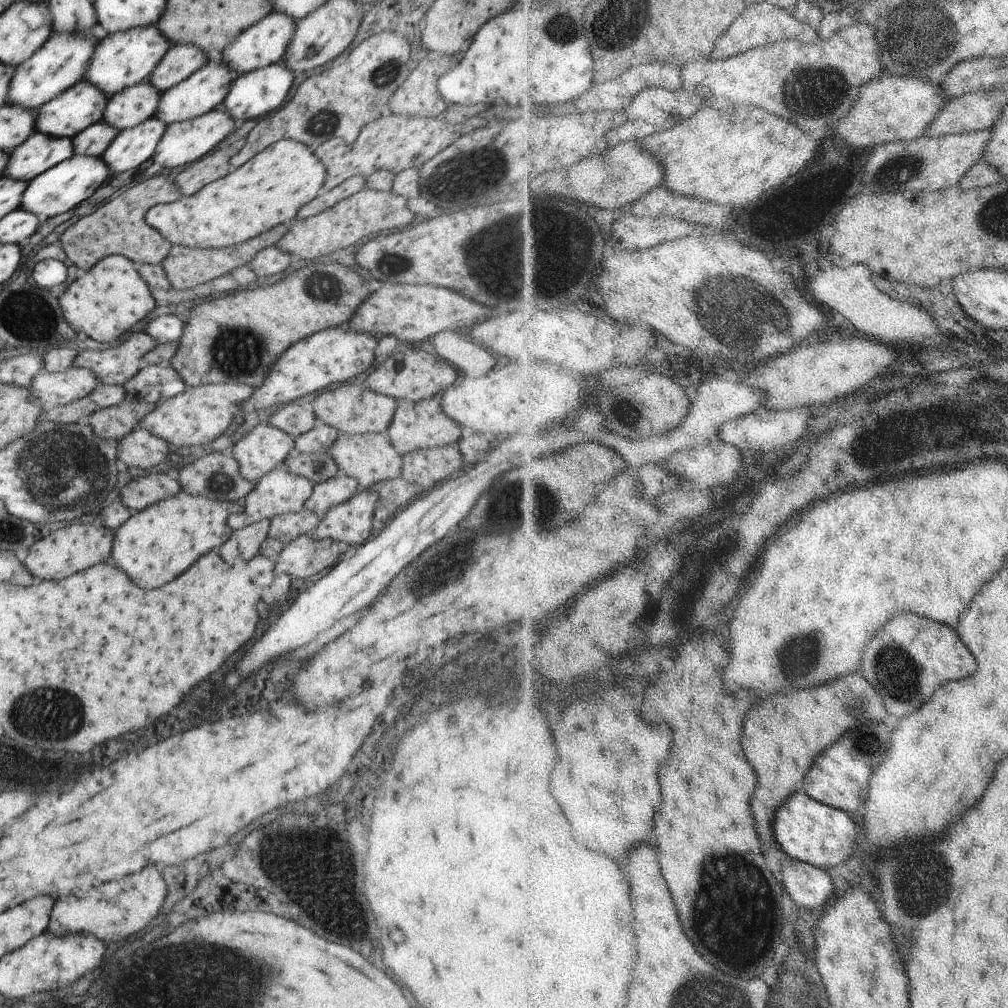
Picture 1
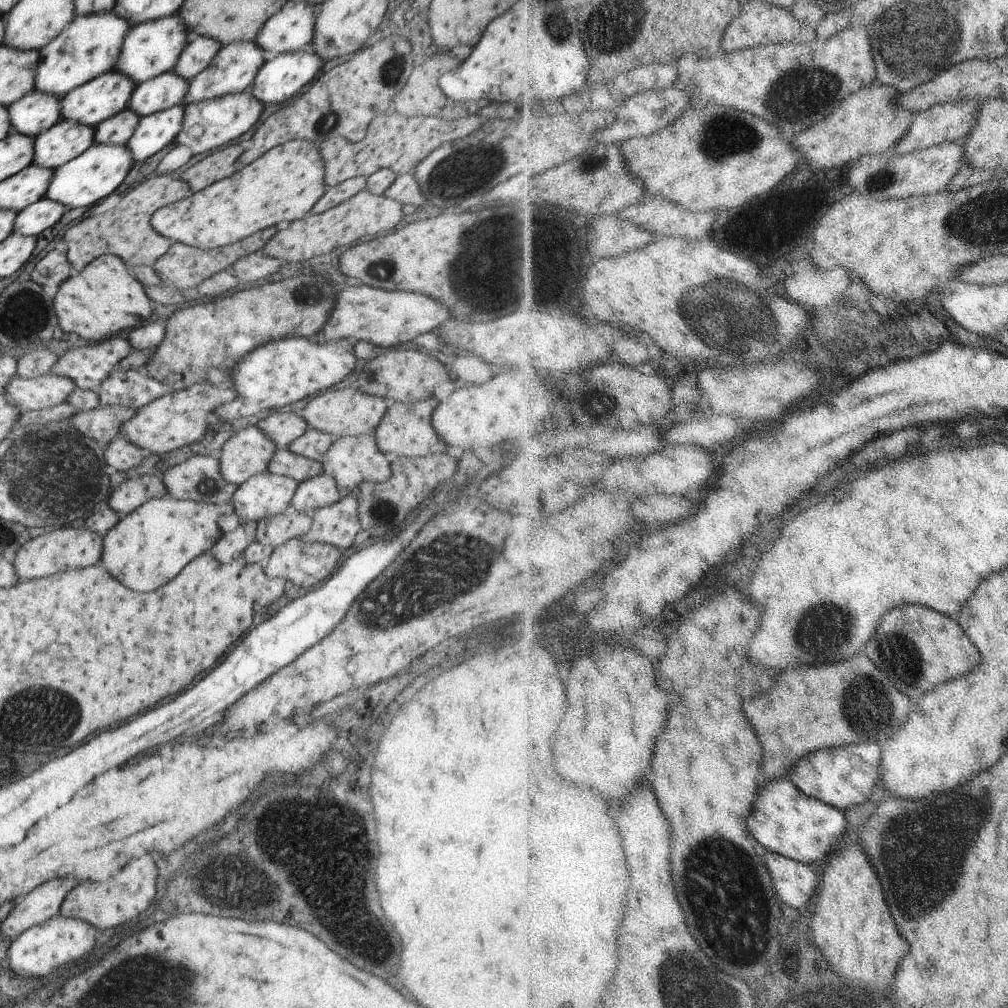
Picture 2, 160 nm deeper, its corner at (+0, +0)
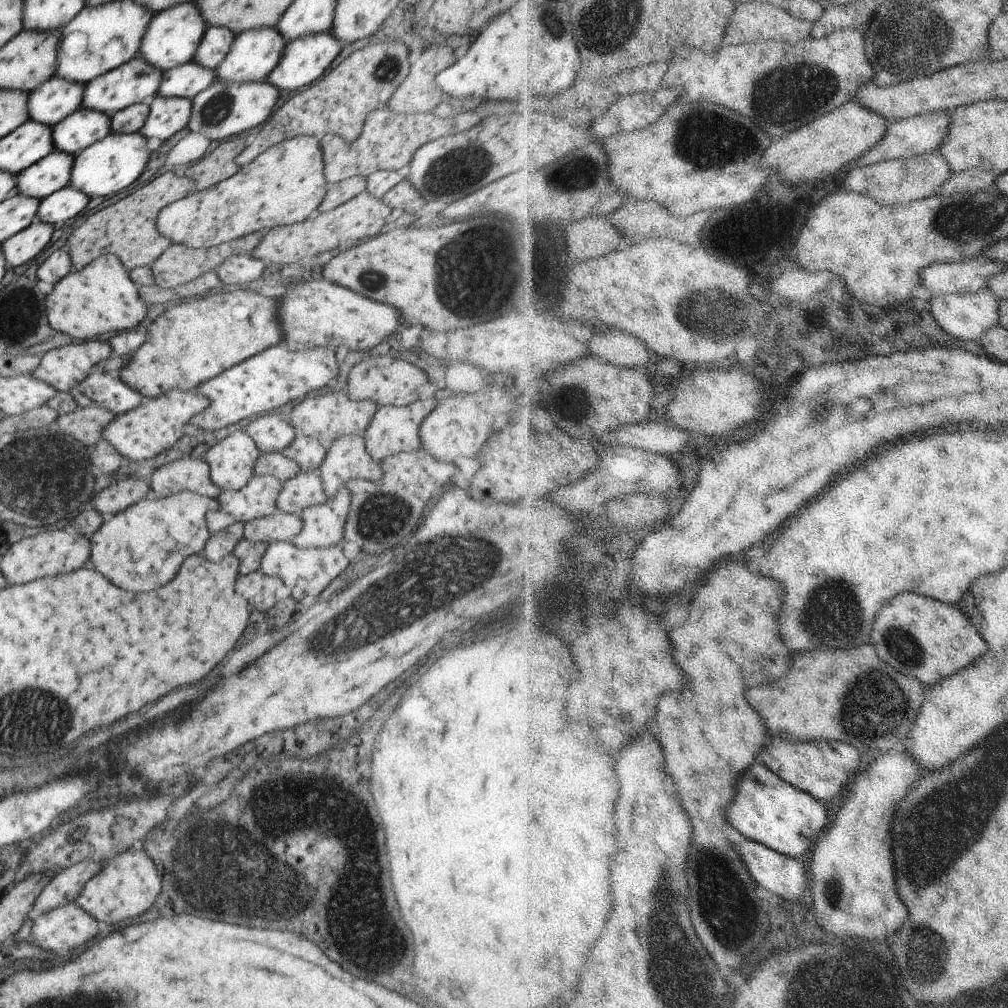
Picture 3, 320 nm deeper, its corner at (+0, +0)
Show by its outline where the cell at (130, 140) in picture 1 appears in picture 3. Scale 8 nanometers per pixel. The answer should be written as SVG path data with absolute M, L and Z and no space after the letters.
M154 96L149 101L149 115L139 130L147 139L168 140L189 123L193 109L192 99L188 97Z

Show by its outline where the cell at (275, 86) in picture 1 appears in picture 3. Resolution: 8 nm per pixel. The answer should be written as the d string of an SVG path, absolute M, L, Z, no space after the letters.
M330 31L294 39L287 43L279 63L274 67L266 81L274 83L282 93L294 92L294 90L308 86L319 79L342 49L341 40Z

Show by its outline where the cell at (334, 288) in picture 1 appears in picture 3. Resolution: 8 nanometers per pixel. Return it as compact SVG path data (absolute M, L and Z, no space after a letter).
M219 289L202 296L176 299L176 306L151 323L146 340L133 352L128 364L116 372L118 378L145 399L162 396L171 390L196 391L203 382L282 342L276 309L277 298L265 298L248 290L224 292Z

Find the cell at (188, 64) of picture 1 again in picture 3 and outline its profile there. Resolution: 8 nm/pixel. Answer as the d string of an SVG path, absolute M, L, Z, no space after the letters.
M225 26L208 28L199 42L199 47L192 61L196 61L206 68L216 69L226 58L235 38L235 34Z

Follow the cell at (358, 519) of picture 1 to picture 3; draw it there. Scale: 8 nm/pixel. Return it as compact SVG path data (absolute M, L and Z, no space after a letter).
M342 485L334 498L304 509L300 514L303 520L302 530L290 542L299 549L341 544L350 503L349 489Z

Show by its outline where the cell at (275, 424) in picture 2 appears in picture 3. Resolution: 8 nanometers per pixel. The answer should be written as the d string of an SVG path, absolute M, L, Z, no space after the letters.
M274 412L252 418L246 432L261 453L281 453L297 435L295 428Z

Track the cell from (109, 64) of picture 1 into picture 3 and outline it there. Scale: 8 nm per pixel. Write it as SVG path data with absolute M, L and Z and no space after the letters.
M192 2L170 7L154 14L143 36L138 56L165 73L193 60L205 30L206 22Z

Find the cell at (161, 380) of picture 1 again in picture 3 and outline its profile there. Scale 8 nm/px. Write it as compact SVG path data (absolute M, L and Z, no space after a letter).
M88 373L69 392L78 407L102 407L115 415L121 415L146 400L139 392L128 388L117 373Z

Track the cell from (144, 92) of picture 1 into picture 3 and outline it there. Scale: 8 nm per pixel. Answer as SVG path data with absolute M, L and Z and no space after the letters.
M190 61L167 70L163 74L156 96L193 99L217 80L215 70L199 65L196 61Z

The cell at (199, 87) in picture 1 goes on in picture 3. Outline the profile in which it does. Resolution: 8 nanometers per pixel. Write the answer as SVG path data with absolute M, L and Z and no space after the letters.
M262 27L241 33L233 40L226 58L217 66L215 70L217 80L236 81L237 83L266 80L279 63L287 43L282 33L275 27Z

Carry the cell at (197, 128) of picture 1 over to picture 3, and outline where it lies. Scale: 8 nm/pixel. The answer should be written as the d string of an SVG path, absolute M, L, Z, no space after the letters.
M216 80L192 99L193 109L187 127L191 132L202 133L211 141L243 137L248 130L267 121L281 95L279 88L266 80L243 83Z

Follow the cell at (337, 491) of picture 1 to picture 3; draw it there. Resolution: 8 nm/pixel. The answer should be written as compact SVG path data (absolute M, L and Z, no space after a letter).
M318 471L300 472L283 483L277 500L277 508L285 513L296 513L300 516L304 509L321 505L327 500Z

